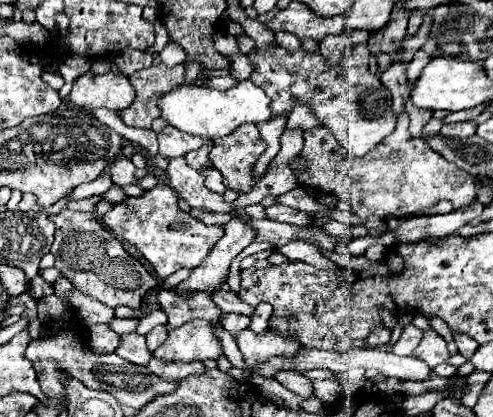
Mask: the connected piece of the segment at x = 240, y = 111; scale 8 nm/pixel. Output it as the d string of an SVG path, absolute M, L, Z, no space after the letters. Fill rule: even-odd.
M239 80L229 90L215 90L215 88L197 86L197 84L179 86L175 90L165 92L163 96L159 96L157 104L161 110L161 118L165 122L169 122L171 126L175 126L175 128L179 128L191 136L203 136L203 138L227 136L239 124L245 124L245 122L259 124L259 122L269 120L273 116L269 110L271 100L251 80Z

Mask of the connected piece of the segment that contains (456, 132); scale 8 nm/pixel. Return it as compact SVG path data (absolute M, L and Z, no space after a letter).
M463 120L463 122L453 122L453 124L443 124L441 134L443 136L453 136L453 138L467 138L475 134L477 124L473 120Z

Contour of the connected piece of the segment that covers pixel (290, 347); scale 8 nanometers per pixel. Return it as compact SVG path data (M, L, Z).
M243 330L237 338L237 346L245 358L245 364L257 366L267 362L271 356L289 356L295 354L301 344L295 338L285 338L275 330L267 330L265 334L255 334L251 330Z

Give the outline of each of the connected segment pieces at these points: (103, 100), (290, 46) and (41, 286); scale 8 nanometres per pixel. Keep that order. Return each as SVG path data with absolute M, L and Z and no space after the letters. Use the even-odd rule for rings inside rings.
M83 74L73 82L73 90L69 94L69 100L85 112L93 112L97 108L107 108L121 112L125 110L135 98L135 90L129 84L129 78L125 74Z
M288 32L276 33L275 40L280 46L283 46L290 53L293 53L301 48L301 41L298 42L297 37Z
M35 276L35 278L31 280L29 294L31 294L35 300L39 300L39 298L45 298L45 296L53 294L53 286L51 286L51 284L47 284L41 276Z

